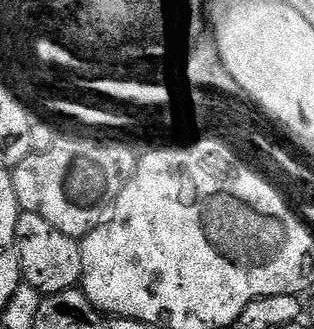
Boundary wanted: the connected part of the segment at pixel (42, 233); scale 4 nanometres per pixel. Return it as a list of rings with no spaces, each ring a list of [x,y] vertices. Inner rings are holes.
[[[21,213],[16,229],[16,251],[20,261],[21,279],[37,295],[47,296],[79,287],[82,276],[80,242],[66,236],[66,232],[58,232],[58,228],[42,220],[42,216]]]

